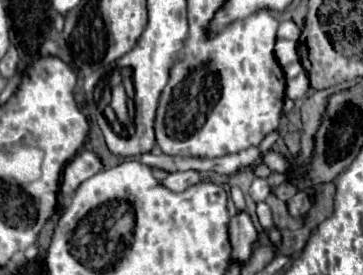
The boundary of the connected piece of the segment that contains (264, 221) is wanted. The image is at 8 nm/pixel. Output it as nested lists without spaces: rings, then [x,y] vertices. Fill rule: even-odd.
[[[259,202],[256,208],[256,214],[260,224],[268,229],[273,227],[273,219],[270,208],[265,202]]]

